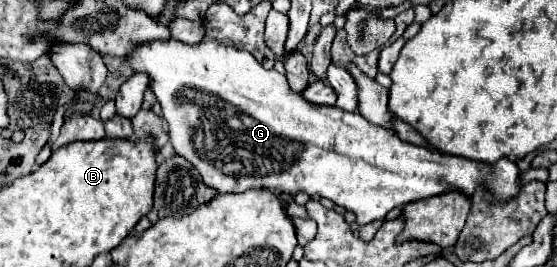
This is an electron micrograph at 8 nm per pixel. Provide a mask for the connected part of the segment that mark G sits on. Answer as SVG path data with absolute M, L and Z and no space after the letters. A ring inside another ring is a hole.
M174 38L156 40L138 44L130 54L126 54L126 62L134 72L146 72L150 76L150 90L162 106L162 116L168 122L168 136L174 150L196 166L206 186L218 190L220 194L244 192L250 188L270 188L284 194L306 190L310 196L318 194L330 198L336 206L354 212L358 224L368 224L384 220L384 214L392 208L444 192L458 190L472 198L480 188L480 166L484 174L482 190L486 202L508 202L516 198L522 188L518 166L506 158L494 164L480 164L462 156L448 156L402 142L392 130L370 124L358 112L308 102L302 94L288 86L284 74L266 70L250 52L234 46L210 40L202 40L194 46ZM290 144L302 144L300 154L292 162Z

